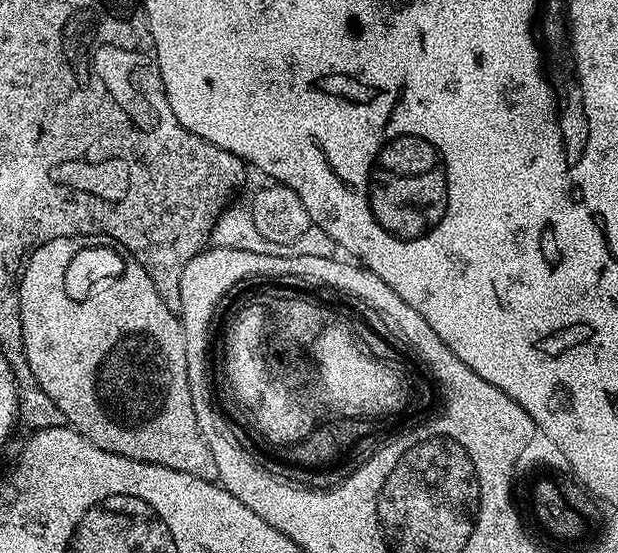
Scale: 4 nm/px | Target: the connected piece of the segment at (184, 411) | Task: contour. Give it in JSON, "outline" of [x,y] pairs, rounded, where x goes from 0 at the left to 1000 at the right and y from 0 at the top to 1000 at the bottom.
{"outline":[[[112,425],[91,429],[55,454],[47,456],[45,467],[32,492],[29,508],[29,542],[32,544],[32,580],[42,651],[71,711],[91,725],[91,732],[107,749],[107,761],[138,794],[149,797],[162,812],[175,819],[199,823],[228,837],[259,841],[272,848],[285,848],[291,855],[311,855],[311,863],[324,863],[324,870],[353,873],[350,832],[337,814],[337,797],[324,783],[324,769],[317,761],[317,740],[311,740],[311,703],[304,696],[304,646],[298,631],[298,595],[293,575],[283,557],[265,552],[259,530],[252,530],[252,515],[246,515],[246,501],[220,472],[209,454],[191,445],[170,425]]]}

